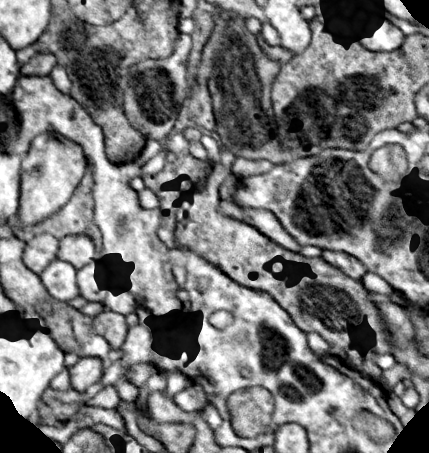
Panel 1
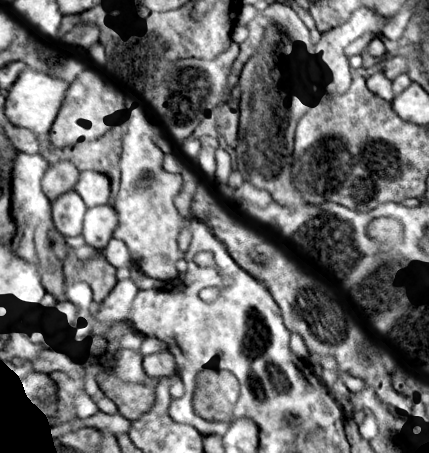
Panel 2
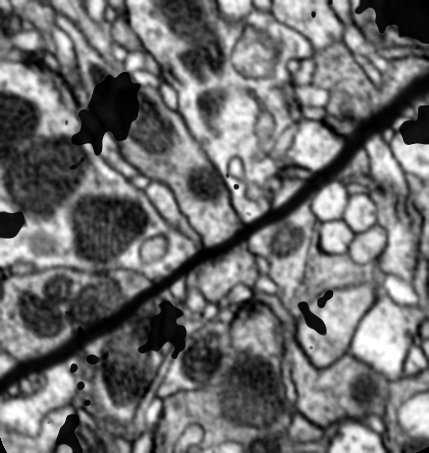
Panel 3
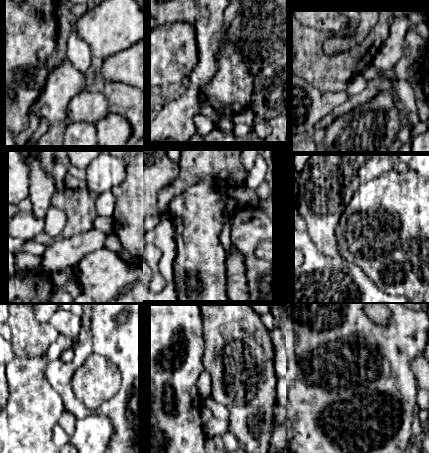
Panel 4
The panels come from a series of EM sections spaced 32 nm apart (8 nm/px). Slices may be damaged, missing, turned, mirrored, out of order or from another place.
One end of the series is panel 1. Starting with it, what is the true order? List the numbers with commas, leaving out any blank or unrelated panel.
1, 2, 4, 3

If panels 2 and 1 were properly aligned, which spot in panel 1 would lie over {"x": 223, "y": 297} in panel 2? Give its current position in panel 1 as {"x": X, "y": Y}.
{"x": 232, "y": 318}

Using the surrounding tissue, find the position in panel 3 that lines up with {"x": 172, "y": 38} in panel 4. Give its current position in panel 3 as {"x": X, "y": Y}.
{"x": 329, "y": 345}

